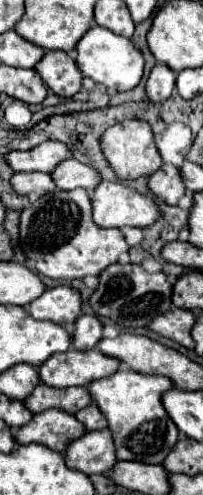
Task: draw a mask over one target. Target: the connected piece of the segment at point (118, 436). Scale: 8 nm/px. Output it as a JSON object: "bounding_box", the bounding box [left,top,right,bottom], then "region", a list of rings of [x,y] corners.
{"bounding_box":[88,368,178,464],"region":[[[120,368],[116,374],[88,384],[88,392],[94,404],[108,420],[118,460],[162,464],[168,452],[174,448],[178,440],[178,430],[164,412],[164,406],[160,406],[160,394],[168,388],[172,388],[168,378],[132,374],[132,370],[128,368]]]}

